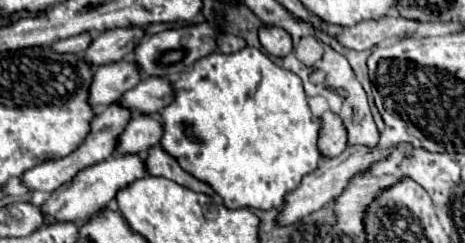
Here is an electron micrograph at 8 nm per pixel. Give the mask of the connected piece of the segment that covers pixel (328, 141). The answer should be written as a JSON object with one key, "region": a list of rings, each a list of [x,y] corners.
{"region":[[[324,112],[320,116],[320,142],[318,142],[318,150],[322,154],[322,158],[334,158],[338,156],[344,148],[346,148],[346,128],[342,124],[342,120],[334,114],[334,112]]]}

